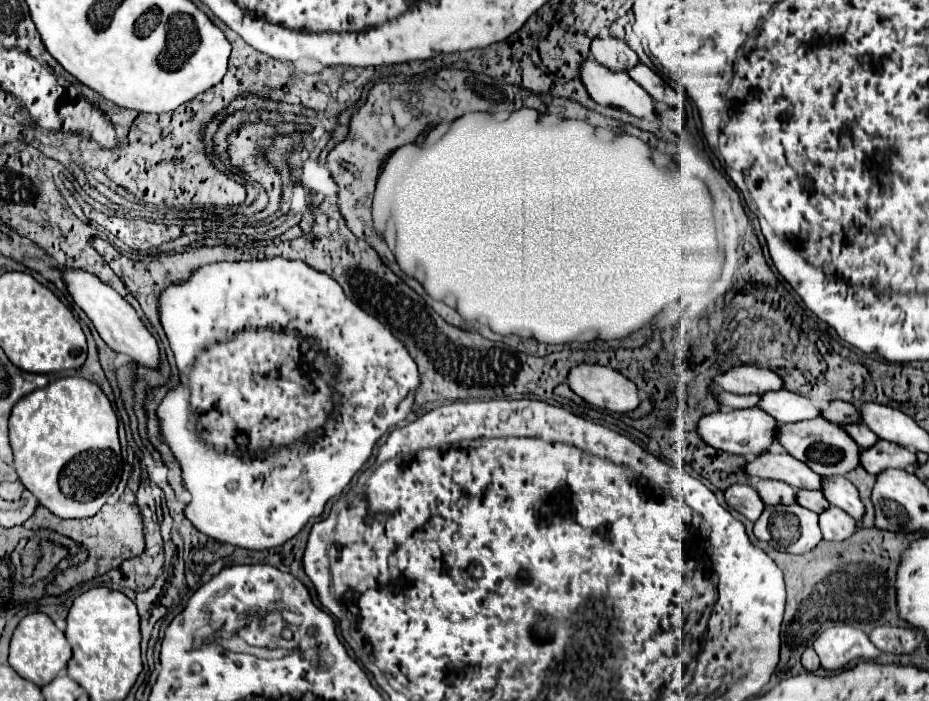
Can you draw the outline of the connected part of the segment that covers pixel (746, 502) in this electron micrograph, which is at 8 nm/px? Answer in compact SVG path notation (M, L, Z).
M733 484L725 492L725 500L733 510L743 514L751 522L757 522L757 518L765 510L765 502L761 500L761 496L757 496L757 490L749 484Z

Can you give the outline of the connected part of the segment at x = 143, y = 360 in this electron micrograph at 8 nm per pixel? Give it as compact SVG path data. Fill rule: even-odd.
M65 268L65 284L69 294L73 296L75 304L79 308L83 308L83 312L91 318L93 326L97 328L99 336L105 340L105 344L117 352L117 354L127 354L131 358L131 362L145 366L145 368L159 368L159 346L157 340L151 336L151 332L145 328L145 324L141 322L141 318L137 316L137 312L133 310L133 306L129 302L125 302L113 288L109 288L107 284L103 284L101 280L97 280L97 276L91 276L89 272L83 270L71 270Z

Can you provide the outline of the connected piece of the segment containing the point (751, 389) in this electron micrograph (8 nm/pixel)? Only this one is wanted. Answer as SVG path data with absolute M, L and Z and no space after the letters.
M735 366L733 370L715 378L715 382L733 394L765 394L783 388L783 378L769 370L757 366Z

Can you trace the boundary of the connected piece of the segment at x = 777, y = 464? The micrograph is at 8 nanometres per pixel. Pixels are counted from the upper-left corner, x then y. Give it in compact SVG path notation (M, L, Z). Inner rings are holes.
M765 452L755 460L751 460L745 466L745 470L749 476L787 482L795 490L821 490L823 484L823 476L815 474L805 462L789 454Z

